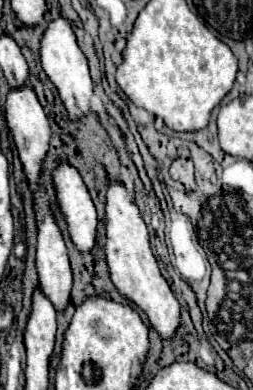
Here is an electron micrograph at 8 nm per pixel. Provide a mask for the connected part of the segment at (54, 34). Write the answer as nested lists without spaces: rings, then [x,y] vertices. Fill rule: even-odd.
[[[63,16],[51,20],[43,32],[41,66],[43,66],[45,74],[49,76],[49,80],[57,86],[59,96],[65,102],[71,118],[81,118],[85,112],[89,112],[89,102],[93,96],[93,82],[89,76],[89,64],[87,64],[87,58],[77,44],[77,38],[71,30],[71,24]]]

